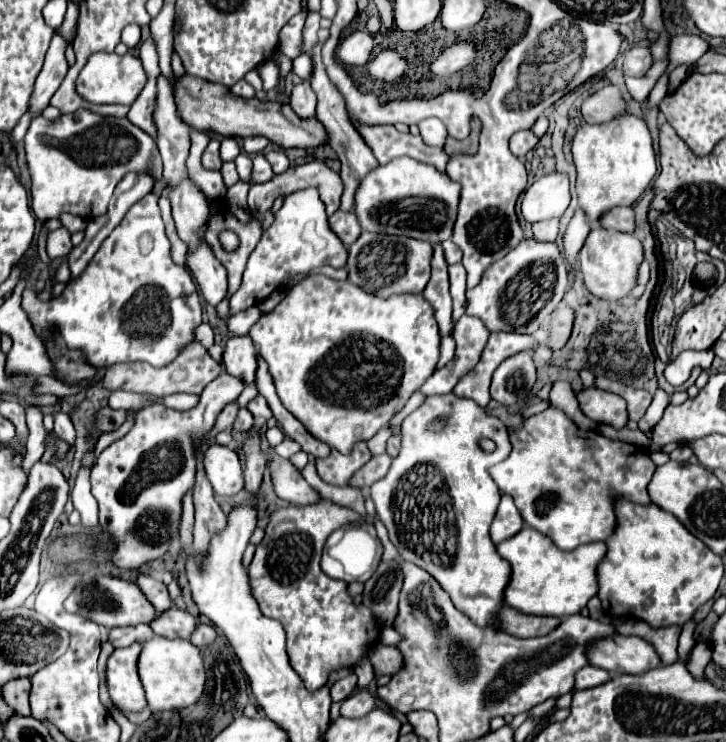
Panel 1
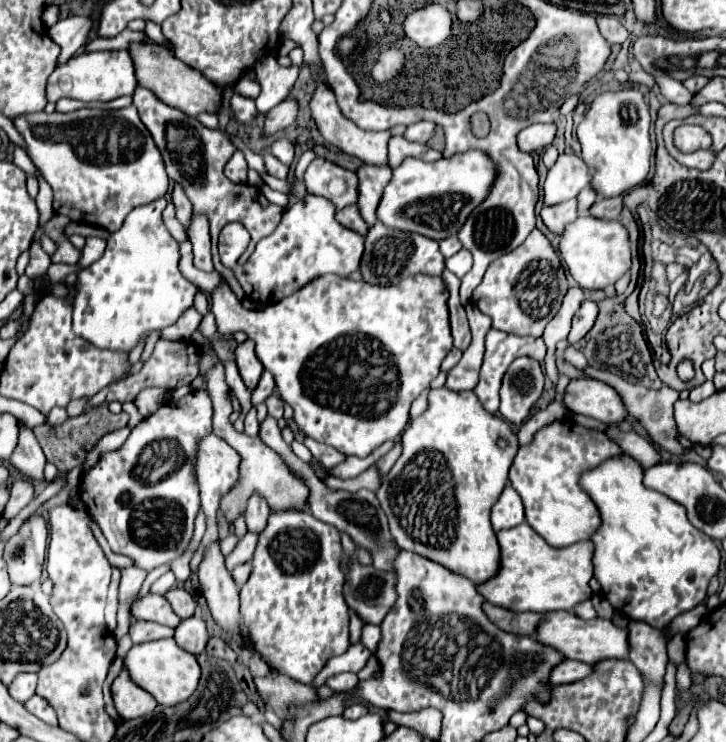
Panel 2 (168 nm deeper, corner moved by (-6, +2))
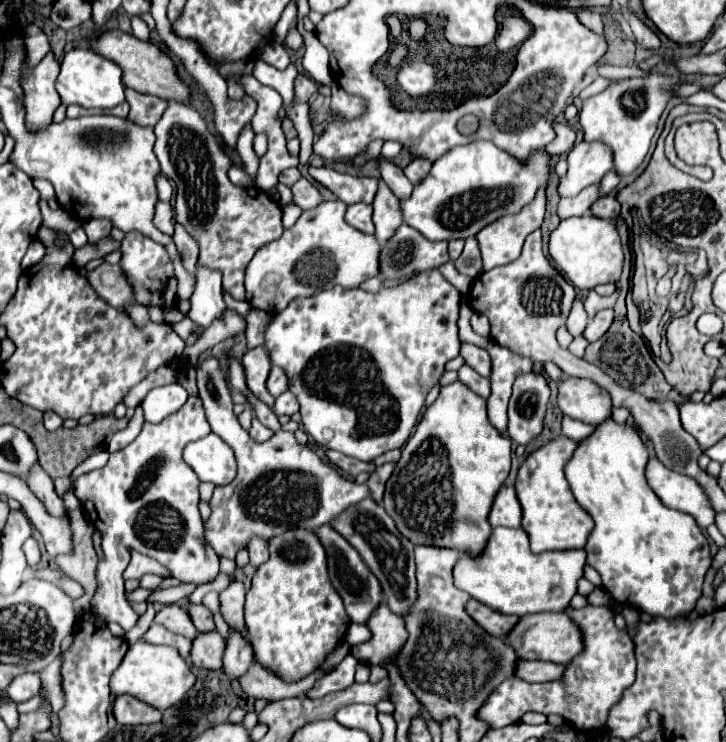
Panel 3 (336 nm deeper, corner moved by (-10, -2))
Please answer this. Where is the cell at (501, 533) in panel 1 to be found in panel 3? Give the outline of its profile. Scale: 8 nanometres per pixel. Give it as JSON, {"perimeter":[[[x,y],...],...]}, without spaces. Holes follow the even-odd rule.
{"perimeter":[[[502,486],[500,488],[500,492],[496,494],[496,500],[492,504],[488,520],[490,520],[492,528],[496,528],[496,526],[520,528],[520,524],[522,524],[522,506],[520,506],[512,486]]]}

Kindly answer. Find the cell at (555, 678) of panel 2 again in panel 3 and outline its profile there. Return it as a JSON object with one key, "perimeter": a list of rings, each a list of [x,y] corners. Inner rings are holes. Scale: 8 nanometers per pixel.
{"perimeter":[[[520,660],[518,662],[518,670],[516,676],[526,680],[526,682],[552,682],[556,678],[560,678],[560,674],[564,672],[562,666],[556,666],[554,662],[528,662],[528,660]]]}

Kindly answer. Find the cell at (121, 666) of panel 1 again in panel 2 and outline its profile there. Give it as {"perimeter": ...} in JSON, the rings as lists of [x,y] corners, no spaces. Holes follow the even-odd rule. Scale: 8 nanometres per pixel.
{"perimeter":[[[124,668],[112,684],[112,698],[114,698],[114,706],[120,714],[120,718],[124,718],[124,720],[146,716],[156,708],[156,700],[146,690],[136,686],[128,678],[128,672]]]}

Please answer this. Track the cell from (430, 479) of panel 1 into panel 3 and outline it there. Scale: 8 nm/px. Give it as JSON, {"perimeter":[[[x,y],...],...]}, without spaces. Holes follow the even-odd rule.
{"perimeter":[[[452,382],[440,388],[438,400],[424,410],[414,434],[402,448],[402,458],[386,482],[386,492],[382,506],[396,522],[396,528],[414,546],[448,546],[460,554],[480,554],[486,540],[492,536],[492,526],[488,524],[488,510],[502,488],[512,468],[512,448],[510,440],[502,436],[486,416],[486,400],[466,388],[462,382]]]}

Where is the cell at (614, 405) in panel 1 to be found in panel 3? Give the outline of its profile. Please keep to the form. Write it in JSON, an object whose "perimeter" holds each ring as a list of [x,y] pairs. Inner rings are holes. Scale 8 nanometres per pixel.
{"perimeter":[[[564,378],[560,382],[558,406],[566,416],[594,426],[612,416],[612,400],[608,398],[608,392],[584,378]]]}

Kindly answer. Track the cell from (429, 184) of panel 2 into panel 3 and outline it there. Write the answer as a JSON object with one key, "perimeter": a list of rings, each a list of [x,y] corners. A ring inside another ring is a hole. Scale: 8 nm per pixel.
{"perimeter":[[[474,140],[472,144],[466,146],[456,146],[450,152],[446,152],[442,158],[438,158],[428,176],[424,176],[420,182],[414,184],[414,192],[400,200],[400,210],[404,224],[416,228],[420,234],[424,234],[428,240],[454,240],[454,238],[472,238],[478,230],[482,230],[488,222],[494,222],[496,218],[504,214],[514,214],[520,212],[520,208],[528,202],[532,202],[536,190],[540,186],[546,186],[548,182],[548,164],[550,156],[540,150],[532,156],[532,160],[524,166],[492,142],[482,142]]]}

